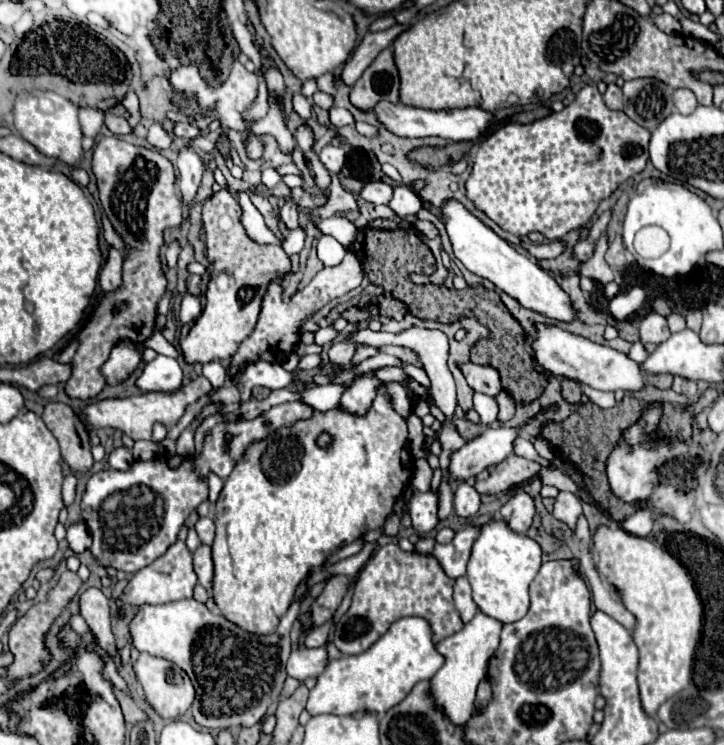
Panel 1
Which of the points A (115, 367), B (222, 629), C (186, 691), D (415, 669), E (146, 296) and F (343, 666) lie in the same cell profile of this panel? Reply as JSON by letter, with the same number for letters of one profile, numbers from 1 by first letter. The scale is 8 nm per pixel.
{"A":1,"B":2,"C":3,"D":4,"E":5,"F":4}

